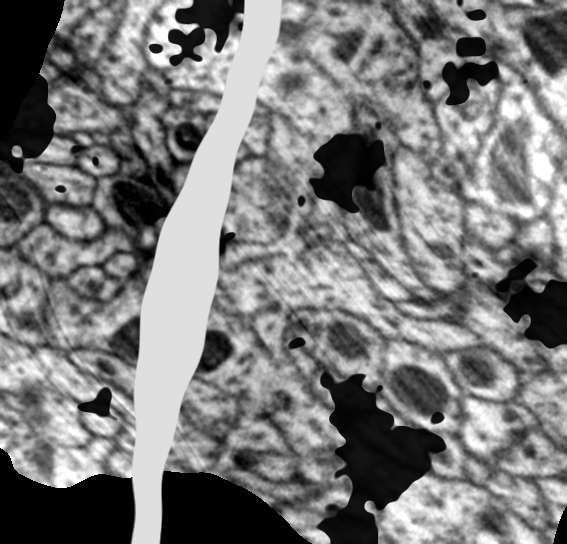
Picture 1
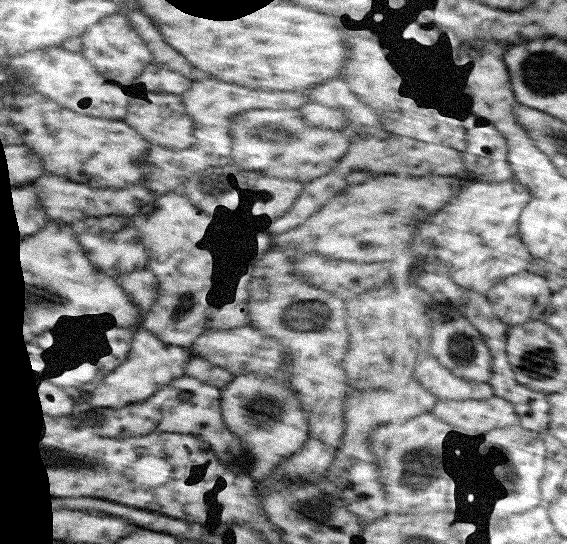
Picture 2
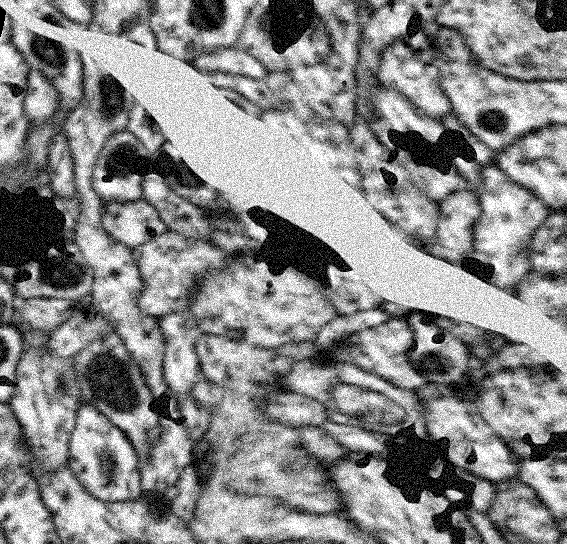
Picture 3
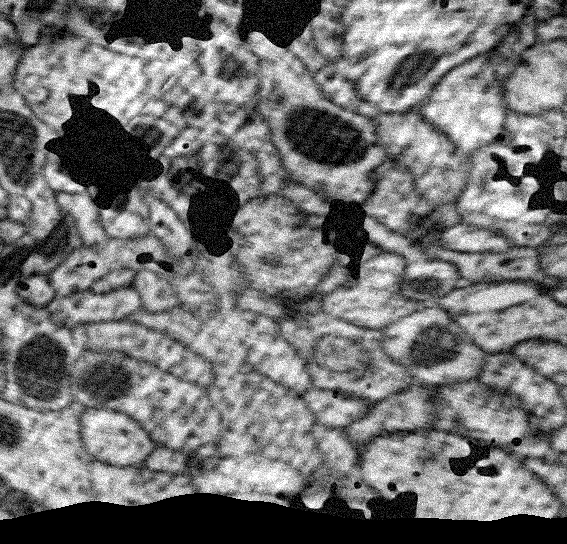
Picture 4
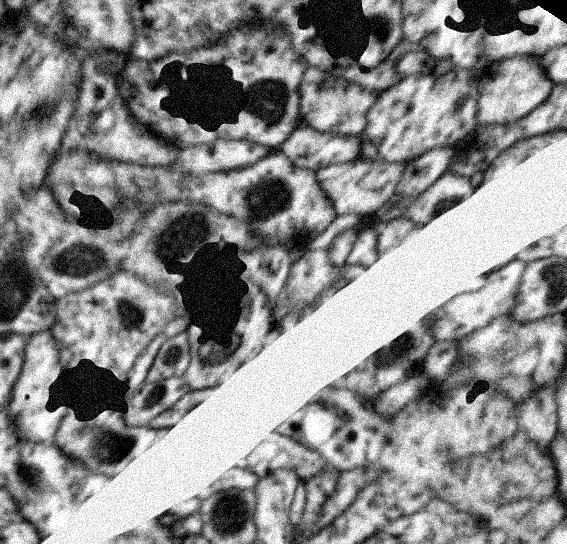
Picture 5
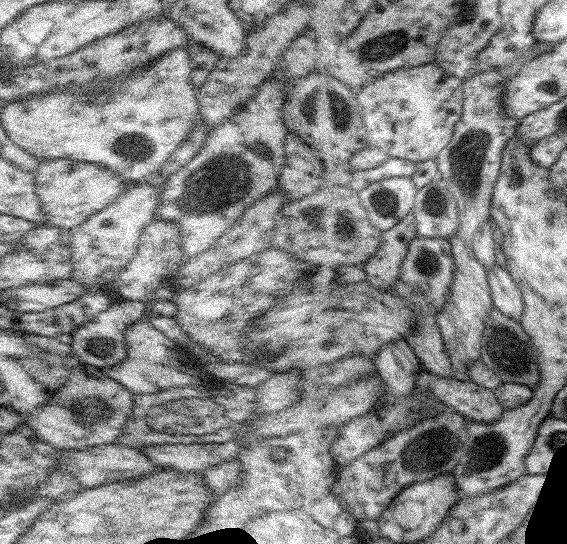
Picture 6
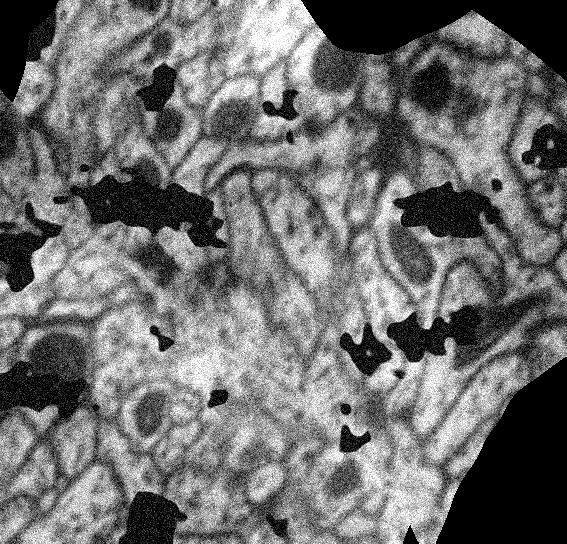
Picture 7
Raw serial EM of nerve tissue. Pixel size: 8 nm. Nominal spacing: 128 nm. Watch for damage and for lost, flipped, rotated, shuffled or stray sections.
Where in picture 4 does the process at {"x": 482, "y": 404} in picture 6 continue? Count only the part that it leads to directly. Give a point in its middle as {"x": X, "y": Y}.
{"x": 85, "y": 308}

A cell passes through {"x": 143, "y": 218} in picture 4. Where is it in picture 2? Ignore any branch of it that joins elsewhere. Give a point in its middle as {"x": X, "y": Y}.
{"x": 518, "y": 298}

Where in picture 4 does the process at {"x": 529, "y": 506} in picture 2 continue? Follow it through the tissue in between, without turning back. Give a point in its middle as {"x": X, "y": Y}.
{"x": 71, "y": 84}

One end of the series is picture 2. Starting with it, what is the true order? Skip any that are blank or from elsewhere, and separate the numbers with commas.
2, 3, 6, 4, 5, 1, 7

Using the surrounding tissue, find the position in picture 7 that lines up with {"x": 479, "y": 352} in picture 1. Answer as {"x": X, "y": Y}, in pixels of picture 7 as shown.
{"x": 235, "y": 121}

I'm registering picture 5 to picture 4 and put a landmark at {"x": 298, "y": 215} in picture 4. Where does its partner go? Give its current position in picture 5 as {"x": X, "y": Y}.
{"x": 303, "y": 265}

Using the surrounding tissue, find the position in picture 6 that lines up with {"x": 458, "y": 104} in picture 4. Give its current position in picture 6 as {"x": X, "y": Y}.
{"x": 83, "y": 193}

